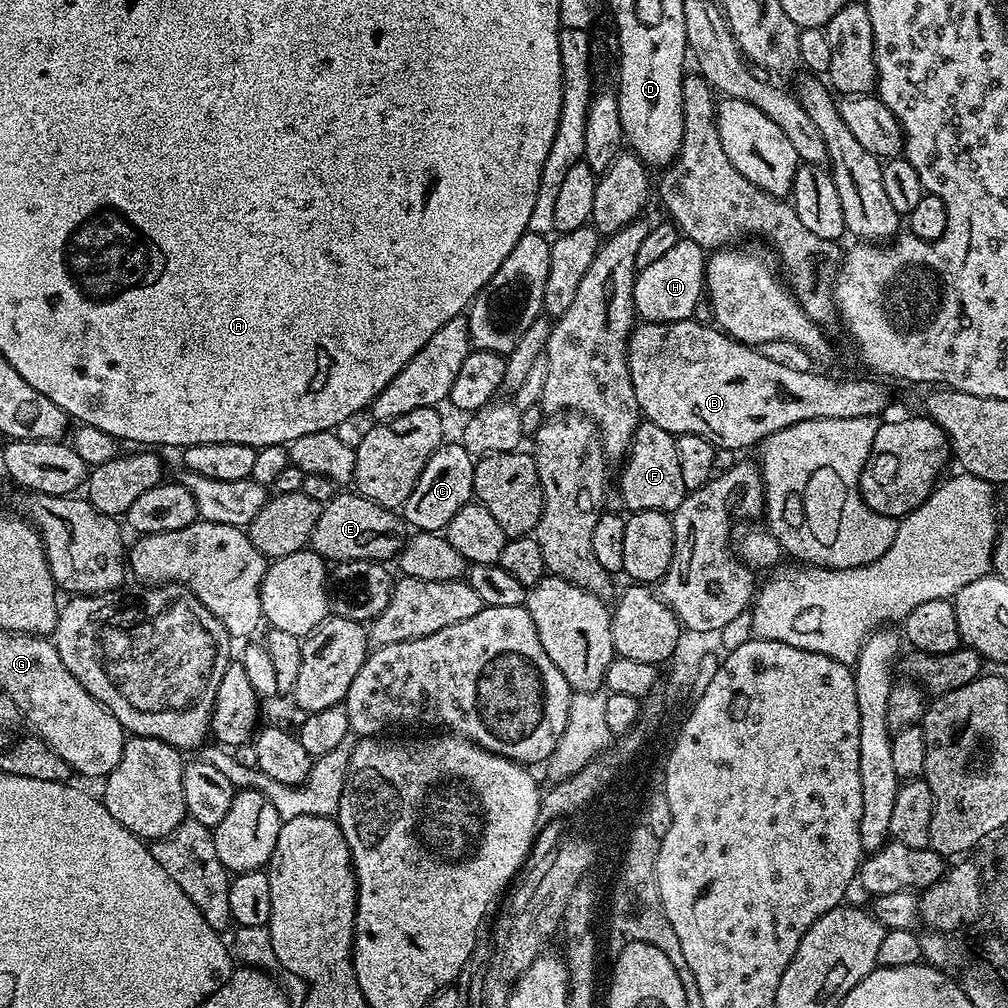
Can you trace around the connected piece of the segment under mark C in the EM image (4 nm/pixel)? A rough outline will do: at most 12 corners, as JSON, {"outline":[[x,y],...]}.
{"outline":[[441,444],[426,462],[403,519],[443,533],[473,499],[474,457]]}

